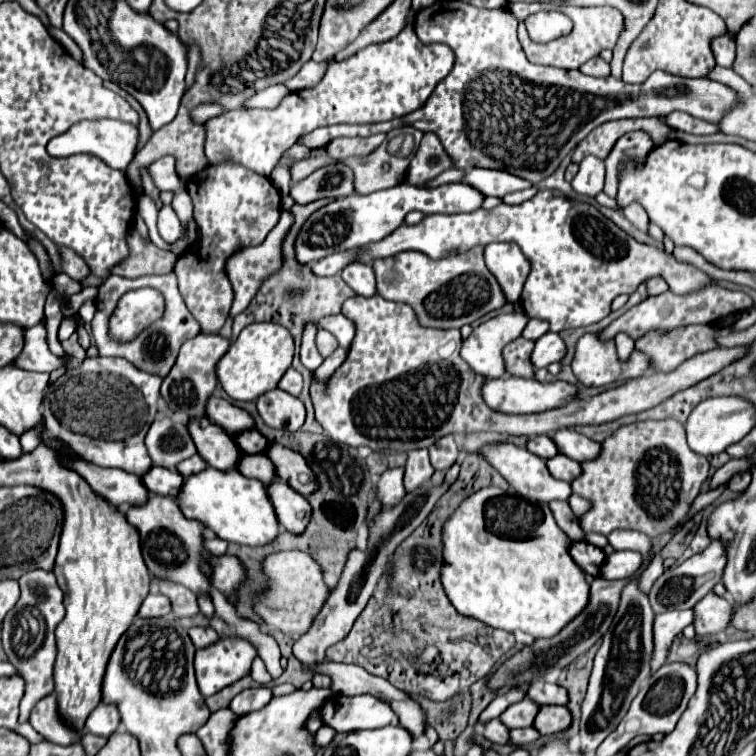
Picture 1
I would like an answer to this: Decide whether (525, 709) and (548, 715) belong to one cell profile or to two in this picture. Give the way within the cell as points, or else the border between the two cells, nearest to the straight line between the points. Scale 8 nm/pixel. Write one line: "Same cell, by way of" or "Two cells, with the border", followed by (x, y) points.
Two cells, with the border (533, 727), (535, 716), (537, 715), (537, 712), (539, 711), (540, 707)

